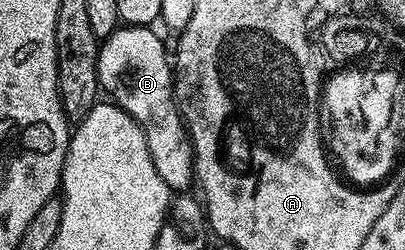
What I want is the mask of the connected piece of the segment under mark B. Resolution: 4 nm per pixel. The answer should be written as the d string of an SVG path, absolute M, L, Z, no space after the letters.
M121 25L103 39L98 53L96 80L100 82L101 92L116 106L130 113L142 129L158 177L162 177L173 192L184 193L194 183L192 141L176 105L174 67L170 62L169 48L168 51L164 48L163 41L152 30L148 25Z

